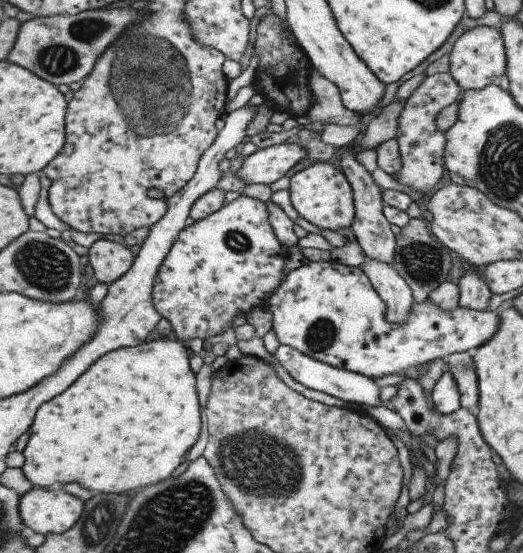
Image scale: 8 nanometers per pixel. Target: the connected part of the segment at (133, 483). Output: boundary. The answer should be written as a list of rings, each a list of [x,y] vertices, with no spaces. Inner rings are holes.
[[[154,339],[154,341],[142,342],[135,346],[128,346],[108,351],[102,354],[74,383],[70,384],[62,393],[56,395],[48,401],[42,402],[42,405],[36,409],[31,424],[29,425],[28,440],[24,449],[23,464],[21,467],[24,477],[32,484],[40,488],[50,488],[61,484],[77,483],[80,487],[91,491],[92,493],[102,492],[104,494],[119,494],[124,491],[134,493],[141,487],[160,483],[170,476],[170,473],[186,459],[188,450],[198,439],[200,431],[200,405],[196,398],[196,385],[194,384],[194,374],[189,366],[189,350],[184,344],[176,339]]]

